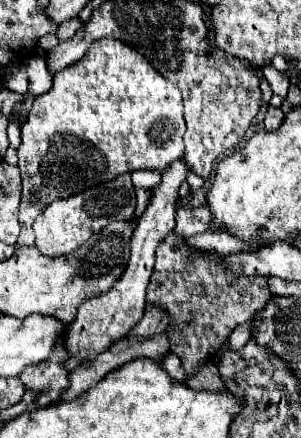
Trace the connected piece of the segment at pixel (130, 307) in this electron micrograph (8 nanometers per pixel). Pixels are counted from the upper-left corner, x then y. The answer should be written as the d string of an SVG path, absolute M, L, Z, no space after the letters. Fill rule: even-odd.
M183 157L177 159L175 163L171 163L171 167L167 167L167 171L161 173L161 183L151 189L153 195L149 199L149 205L147 205L145 213L139 217L137 227L133 231L131 257L129 257L125 273L119 277L119 281L107 293L87 299L79 307L75 321L67 327L65 349L71 357L83 357L83 361L95 359L97 355L107 351L107 347L111 347L113 343L123 339L129 333L129 329L133 329L135 323L139 323L139 319L143 317L145 291L147 291L149 277L151 277L153 265L155 265L155 247L175 229L179 187L187 179L189 173L191 173L191 167L187 167L187 161Z

